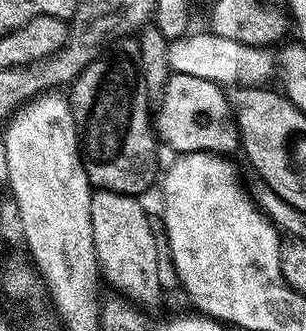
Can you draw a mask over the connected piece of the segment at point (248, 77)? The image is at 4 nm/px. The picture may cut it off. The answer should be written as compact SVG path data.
M208 30L197 36L192 35L185 34L169 43L168 67L172 72L194 74L194 78L206 78L221 86L242 88L265 87L269 83L268 79L277 75L278 56L271 47L240 44L237 40L227 40Z

